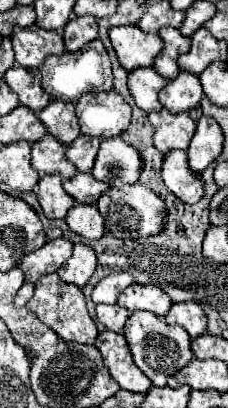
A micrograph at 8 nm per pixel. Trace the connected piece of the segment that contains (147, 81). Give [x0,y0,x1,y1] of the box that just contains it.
[128,67,168,113]

